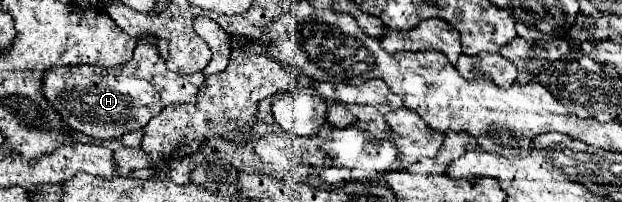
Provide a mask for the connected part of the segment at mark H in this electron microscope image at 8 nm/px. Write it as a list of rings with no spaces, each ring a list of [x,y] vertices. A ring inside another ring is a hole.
[[[207,16],[195,18],[195,32],[209,44],[213,58],[203,72],[197,74],[177,74],[167,70],[165,60],[153,46],[155,36],[139,40],[133,60],[115,68],[97,66],[53,66],[43,74],[43,96],[61,114],[61,120],[81,134],[97,140],[121,138],[129,132],[141,130],[155,114],[159,114],[169,104],[195,104],[199,88],[205,84],[209,74],[219,74],[227,68],[231,44],[229,34],[221,30],[217,22]]]

